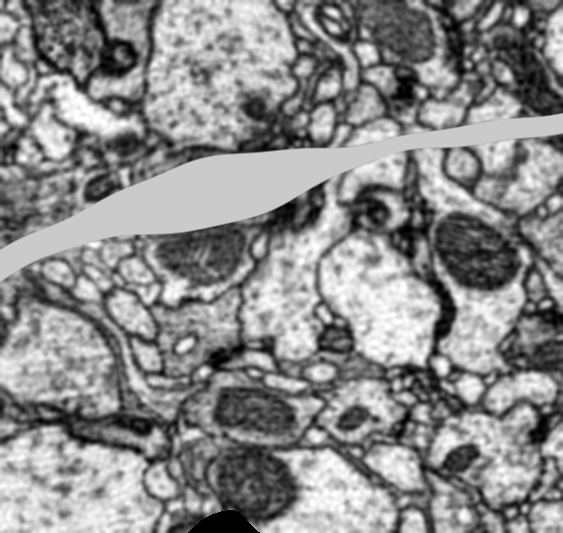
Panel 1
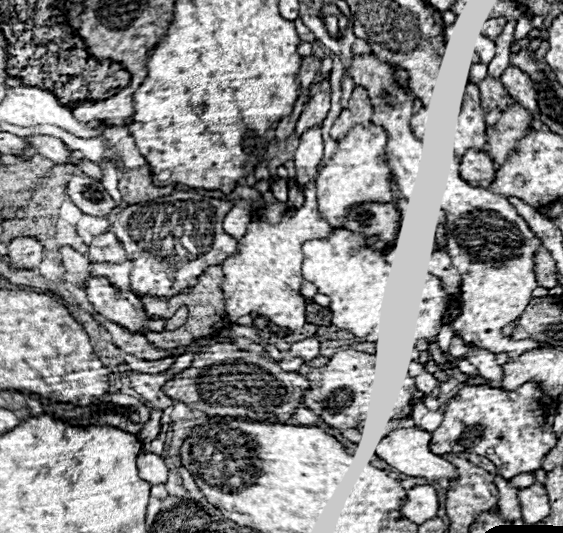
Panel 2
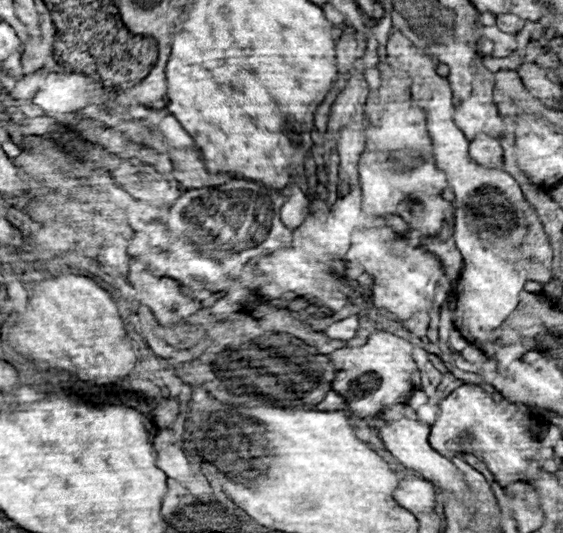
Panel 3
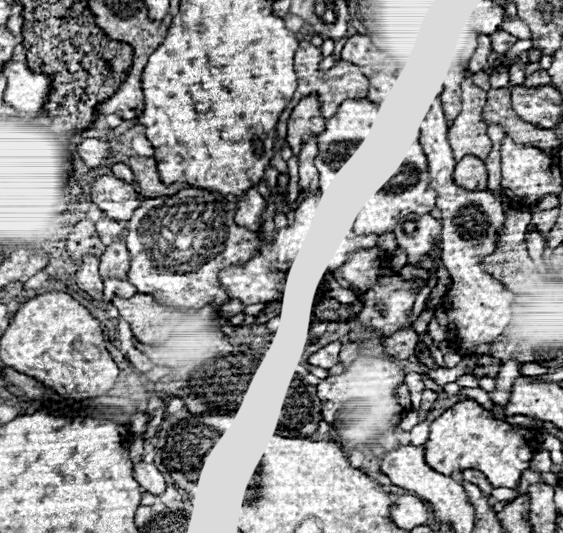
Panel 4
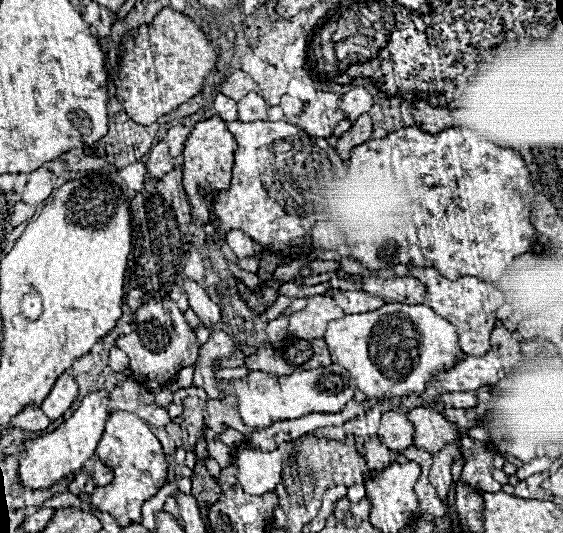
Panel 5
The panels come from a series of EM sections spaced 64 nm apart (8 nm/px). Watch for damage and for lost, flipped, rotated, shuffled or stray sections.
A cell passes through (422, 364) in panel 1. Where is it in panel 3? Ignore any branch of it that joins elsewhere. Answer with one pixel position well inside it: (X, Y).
(405, 279)

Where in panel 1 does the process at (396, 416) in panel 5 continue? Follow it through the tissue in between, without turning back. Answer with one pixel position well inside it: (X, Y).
(462, 167)

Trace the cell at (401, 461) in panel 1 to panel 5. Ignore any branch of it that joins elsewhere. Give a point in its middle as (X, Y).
(43, 462)

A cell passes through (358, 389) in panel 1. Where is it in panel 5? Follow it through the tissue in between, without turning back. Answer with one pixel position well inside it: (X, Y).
(160, 343)

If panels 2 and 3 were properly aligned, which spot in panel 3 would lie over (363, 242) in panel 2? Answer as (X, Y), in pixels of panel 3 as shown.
(407, 226)

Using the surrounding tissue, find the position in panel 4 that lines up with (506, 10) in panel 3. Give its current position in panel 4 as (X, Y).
(497, 27)

